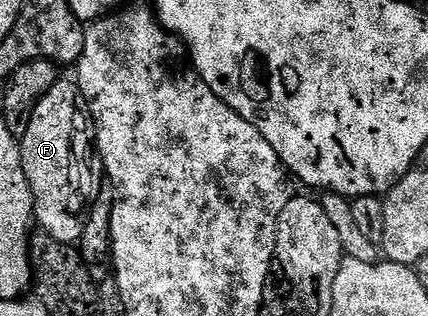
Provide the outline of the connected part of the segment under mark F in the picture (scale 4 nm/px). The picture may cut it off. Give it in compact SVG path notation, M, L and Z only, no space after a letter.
M59 81L53 89L42 95L42 100L38 102L32 113L32 121L28 121L28 133L24 133L20 141L24 173L28 177L28 185L34 194L34 218L37 226L52 237L56 237L56 241L71 245L81 240L88 214L88 199L86 203L85 193L78 188L82 171L74 167L74 134L78 131L78 122L81 121L82 115L84 119L77 86L73 82Z

